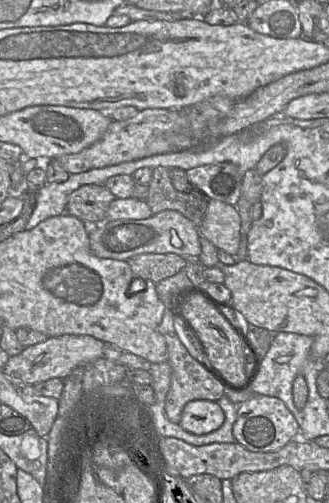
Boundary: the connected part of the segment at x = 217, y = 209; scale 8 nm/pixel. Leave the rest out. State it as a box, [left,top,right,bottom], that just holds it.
[199,199,241,255]

